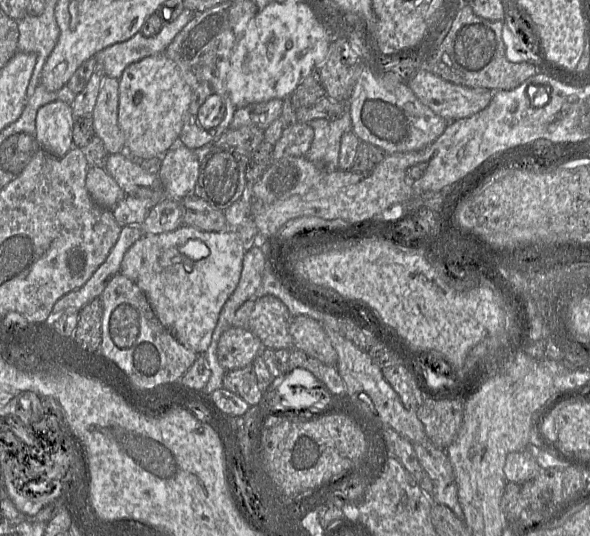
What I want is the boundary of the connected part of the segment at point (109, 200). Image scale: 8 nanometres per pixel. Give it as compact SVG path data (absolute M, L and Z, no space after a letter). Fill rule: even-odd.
M89 167L85 186L92 200L108 210L112 210L126 196L124 190L104 168Z

